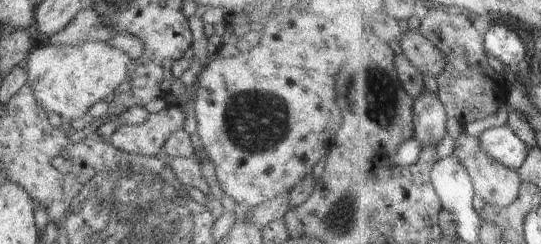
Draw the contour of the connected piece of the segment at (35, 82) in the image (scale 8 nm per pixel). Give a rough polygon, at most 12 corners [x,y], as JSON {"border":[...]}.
{"border":[[106,41],[43,45],[24,63],[68,124],[116,94],[134,62]]}

